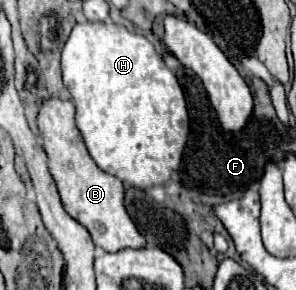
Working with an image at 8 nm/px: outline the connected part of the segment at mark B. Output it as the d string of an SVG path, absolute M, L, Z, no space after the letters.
M50 98L40 108L38 128L44 140L44 150L48 154L48 168L56 180L64 210L90 232L94 244L106 252L118 252L122 248L144 248L146 240L124 208L122 182L116 176L100 170L84 146L84 140L74 122L74 104L70 100Z

